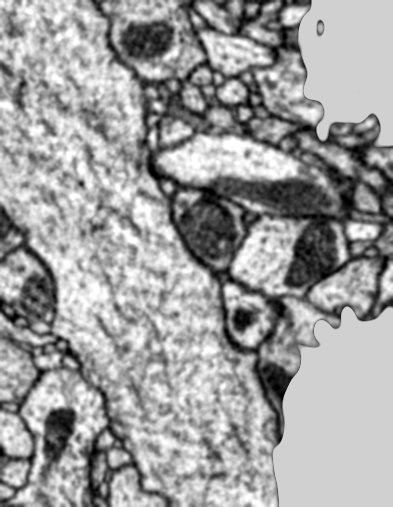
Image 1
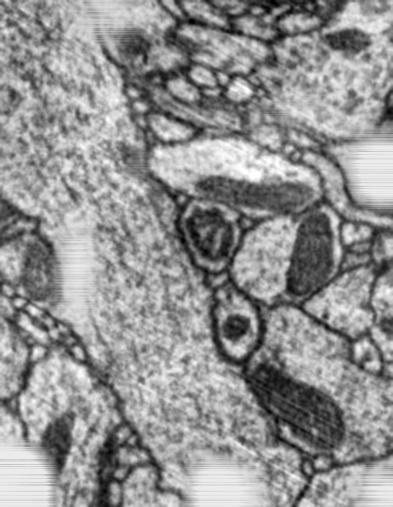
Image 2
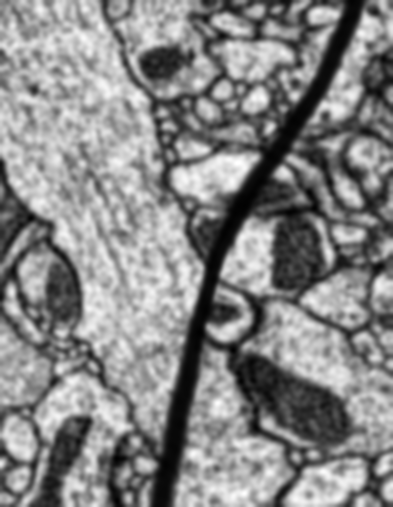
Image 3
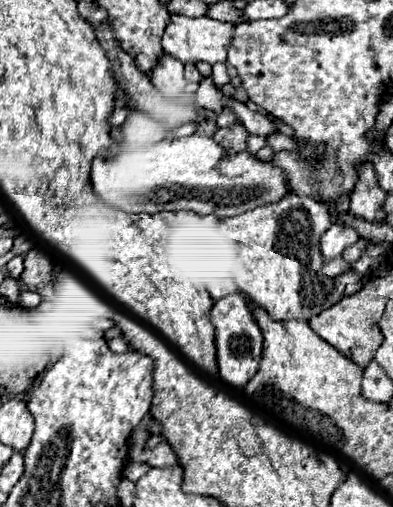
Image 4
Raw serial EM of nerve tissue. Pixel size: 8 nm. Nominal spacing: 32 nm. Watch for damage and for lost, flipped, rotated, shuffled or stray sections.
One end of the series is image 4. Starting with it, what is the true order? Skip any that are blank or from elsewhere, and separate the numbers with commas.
4, 2, 3, 1

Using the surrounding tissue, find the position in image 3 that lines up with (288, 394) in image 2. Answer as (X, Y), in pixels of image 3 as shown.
(279, 384)

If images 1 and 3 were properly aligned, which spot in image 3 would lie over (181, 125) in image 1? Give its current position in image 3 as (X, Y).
(200, 145)

